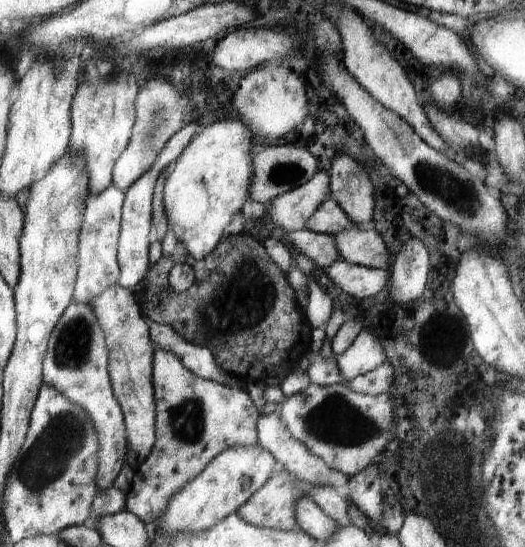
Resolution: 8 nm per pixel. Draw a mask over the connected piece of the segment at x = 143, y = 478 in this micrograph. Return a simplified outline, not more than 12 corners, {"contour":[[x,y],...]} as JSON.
{"contour":[[155,348],[156,445],[126,509],[148,528],[207,464],[259,442],[247,389]]}

